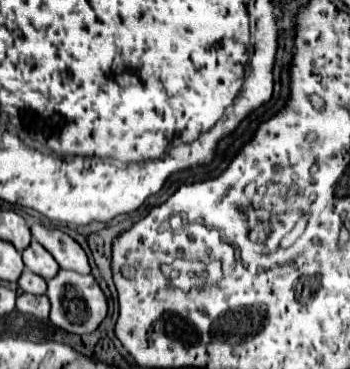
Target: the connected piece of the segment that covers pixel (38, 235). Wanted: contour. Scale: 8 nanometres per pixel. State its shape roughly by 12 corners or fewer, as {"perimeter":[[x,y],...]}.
{"perimeter":[[34,224],[32,236],[60,268],[90,274],[86,252],[68,234]]}

